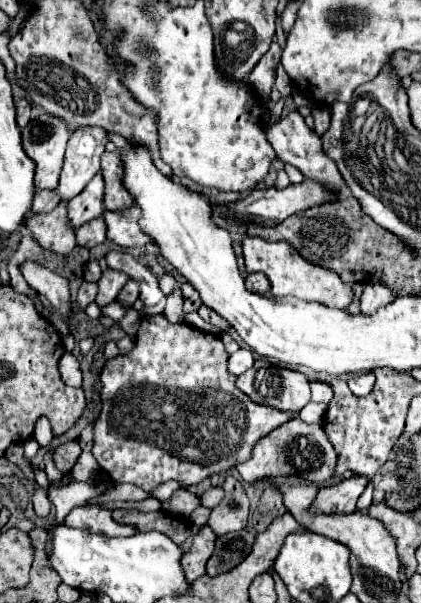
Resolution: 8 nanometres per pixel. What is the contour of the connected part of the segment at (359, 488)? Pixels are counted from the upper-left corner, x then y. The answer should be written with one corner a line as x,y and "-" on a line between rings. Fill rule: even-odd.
354,476
334,486
320,488
314,504
310,506
310,516
318,514
352,514
356,510
356,500
368,484
366,476

